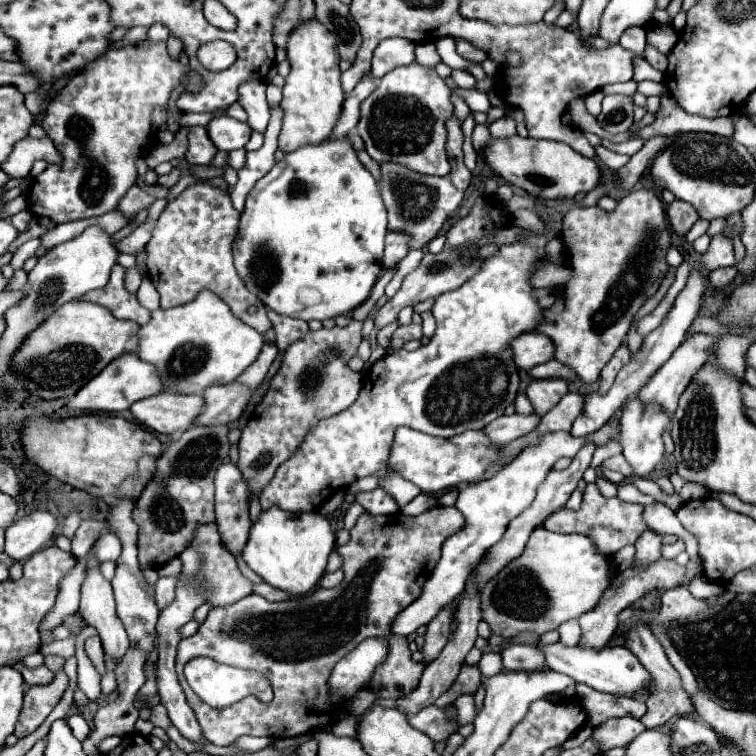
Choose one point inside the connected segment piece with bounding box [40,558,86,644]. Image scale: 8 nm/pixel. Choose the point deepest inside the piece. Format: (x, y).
(67, 602)

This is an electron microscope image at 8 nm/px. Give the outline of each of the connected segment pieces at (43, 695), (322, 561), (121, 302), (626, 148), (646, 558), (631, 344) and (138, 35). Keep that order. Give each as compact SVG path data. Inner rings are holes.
M58 672L54 682L50 682L48 686L32 686L24 694L24 706L14 734L18 738L24 738L30 732L34 732L60 702L66 686L68 686L68 676L64 672Z
M280 508L262 512L258 522L250 528L248 542L244 546L244 562L270 586L284 590L296 598L308 596L316 590L328 562L328 554L334 548L334 532L330 522L318 514L292 516Z
M116 264L112 268L110 280L104 288L100 290L92 290L86 296L82 296L84 300L92 300L96 304L106 306L116 318L124 318L124 320L134 320L140 326L146 324L150 320L150 310L146 310L136 294L130 294L124 288L124 268L120 264Z
M634 138L634 140L626 140L626 142L620 142L620 144L610 144L608 140L602 140L602 144L604 144L606 148L610 148L610 150L614 150L614 152L620 152L620 154L632 156L632 154L636 154L636 152L642 148L644 140L642 140L642 138Z
M644 530L640 540L636 542L636 564L648 564L652 560L660 558L660 548L662 548L662 534L654 530Z
M633 322L626 335L627 345L632 354L636 353L641 347L643 338L637 332L637 323Z
M137 26L128 30L125 37L120 40L112 43L112 48L121 48L131 43L145 40L147 38L148 28L144 26Z

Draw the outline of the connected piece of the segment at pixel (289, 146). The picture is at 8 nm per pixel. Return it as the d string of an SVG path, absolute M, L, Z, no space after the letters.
M306 20L292 30L286 42L286 56L292 70L286 78L284 98L280 102L284 120L278 148L288 154L306 144L320 144L328 138L332 124L336 124L336 116L340 114L344 92L340 86L340 56L336 50L336 40L320 20Z

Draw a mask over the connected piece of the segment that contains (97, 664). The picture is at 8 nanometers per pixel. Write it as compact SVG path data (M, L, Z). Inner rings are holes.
M90 636L90 638L86 640L86 654L88 654L88 658L92 660L94 668L96 668L100 674L104 674L104 650L102 650L102 642L100 642L98 636Z

